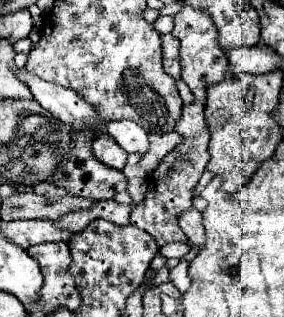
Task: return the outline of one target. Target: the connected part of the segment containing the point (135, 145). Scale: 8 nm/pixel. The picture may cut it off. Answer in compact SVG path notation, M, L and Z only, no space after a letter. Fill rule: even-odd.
M132 120L108 122L106 128L108 128L108 134L118 142L118 146L122 146L128 154L144 156L148 152L148 148L150 148L148 134Z

